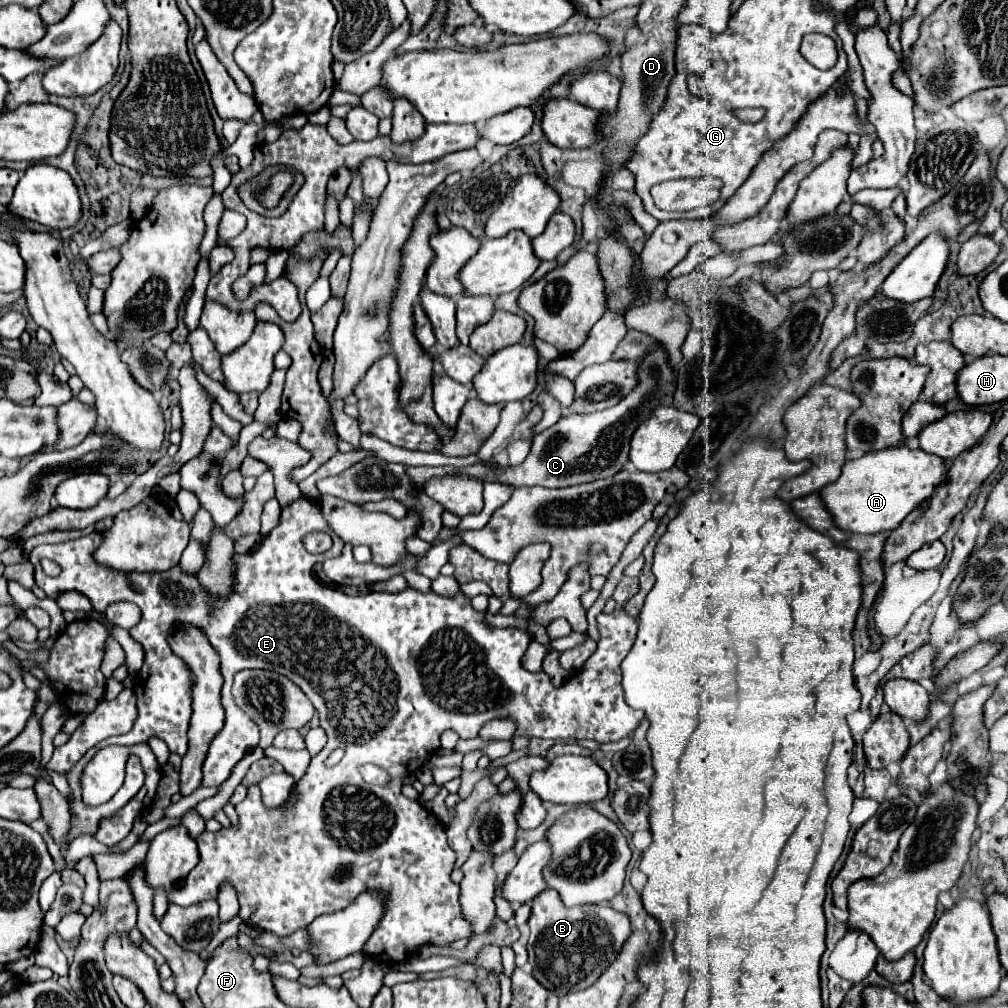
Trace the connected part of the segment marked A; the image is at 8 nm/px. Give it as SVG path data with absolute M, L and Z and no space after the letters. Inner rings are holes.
M895 446L895 448L877 450L877 452L873 450L873 452L867 452L859 460L847 460L839 480L825 486L819 492L819 496L827 512L833 516L833 522L837 528L849 534L879 534L887 530L891 532L901 524L901 520L913 508L917 508L921 502L925 502L931 496L933 488L945 480L945 472L947 472L945 462L941 462L941 458L931 456L923 450L909 450L907 446Z

